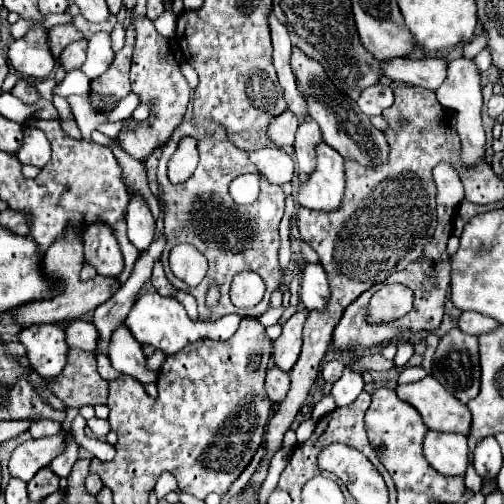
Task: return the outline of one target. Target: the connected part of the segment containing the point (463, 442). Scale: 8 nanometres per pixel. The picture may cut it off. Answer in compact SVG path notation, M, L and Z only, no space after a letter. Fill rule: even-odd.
M427 430L423 454L437 472L445 476L461 476L467 468L467 438L463 434Z

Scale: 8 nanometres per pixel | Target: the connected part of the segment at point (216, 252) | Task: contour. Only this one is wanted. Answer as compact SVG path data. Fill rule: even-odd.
M181 122L175 128L175 134L171 134L171 142L167 142L167 146L163 148L163 156L159 160L159 168L157 168L159 200L161 200L161 208L163 208L163 222L165 222L165 234L167 234L167 246L161 254L161 264L165 266L167 280L175 288L189 290L195 296L195 300L199 304L199 320L203 320L203 322L237 312L237 308L229 300L229 286L231 286L233 276L239 274L241 270L257 272L267 286L265 298L255 308L247 310L247 316L261 316L263 312L267 312L271 308L269 296L281 284L283 272L277 262L277 252L279 252L279 244L281 244L279 222L285 212L285 194L283 194L281 186L269 184L259 174L259 178L261 178L259 198L253 204L239 206L229 196L229 184L241 174L259 174L259 170L255 170L255 166L249 162L247 152L235 148L227 140L225 128L217 122L203 122L199 126L193 126L191 122ZM183 136L191 136L197 140L199 166L195 168L193 176L189 180L185 180L183 184L171 184L167 178L167 162L173 156L175 148ZM179 242L193 244L201 254L205 254L205 258L209 262L209 270L207 270L203 282L195 288L187 288L185 282L177 280L175 274L169 270L169 262L167 262L169 252ZM211 282L217 282L221 288L221 302L214 311L205 308L205 290L209 288Z

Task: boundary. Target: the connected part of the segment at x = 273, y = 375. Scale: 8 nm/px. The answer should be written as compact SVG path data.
M269 368L265 378L265 392L273 404L279 404L289 390L289 374L279 368Z

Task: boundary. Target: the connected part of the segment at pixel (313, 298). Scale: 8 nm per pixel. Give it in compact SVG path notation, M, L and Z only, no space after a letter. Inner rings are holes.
M303 262L303 282L301 282L299 294L307 310L323 308L329 296L329 284L327 284L327 276L321 264Z

